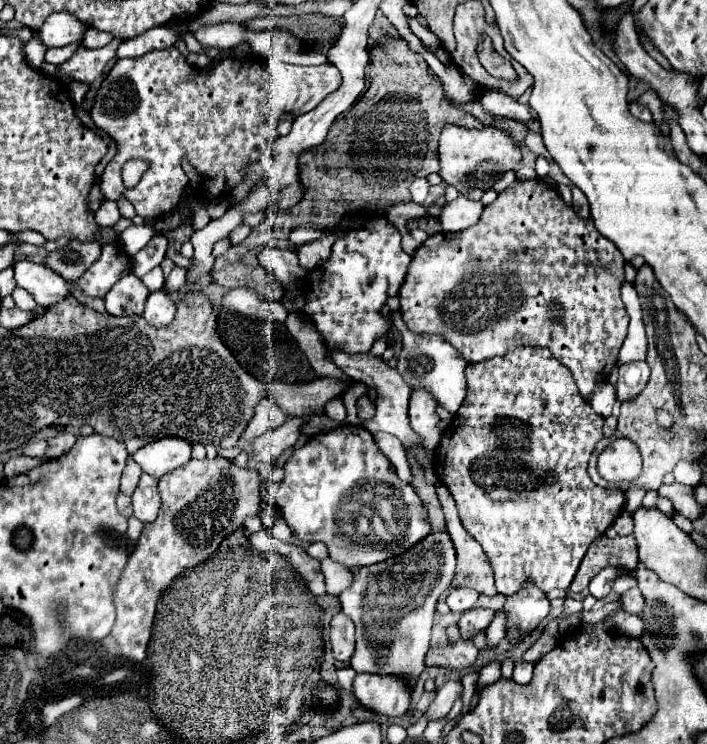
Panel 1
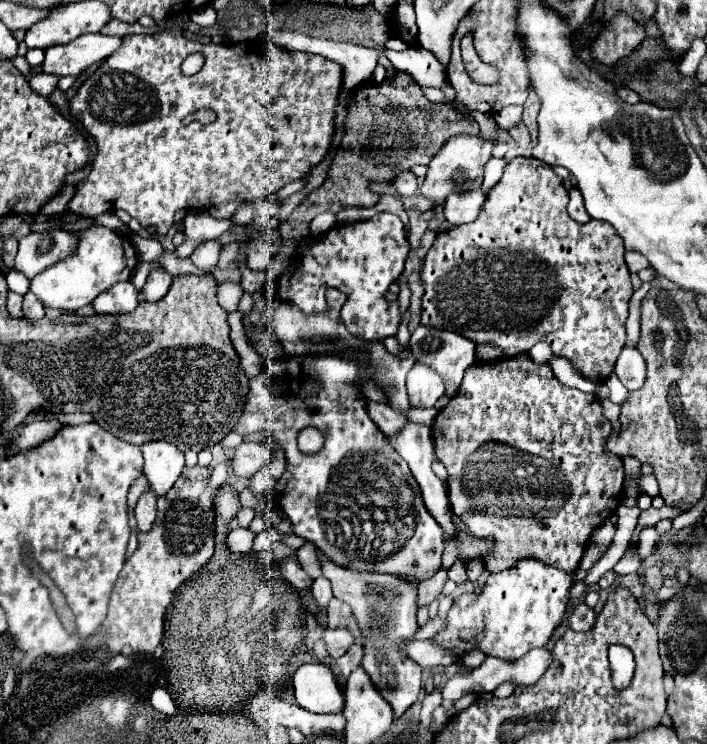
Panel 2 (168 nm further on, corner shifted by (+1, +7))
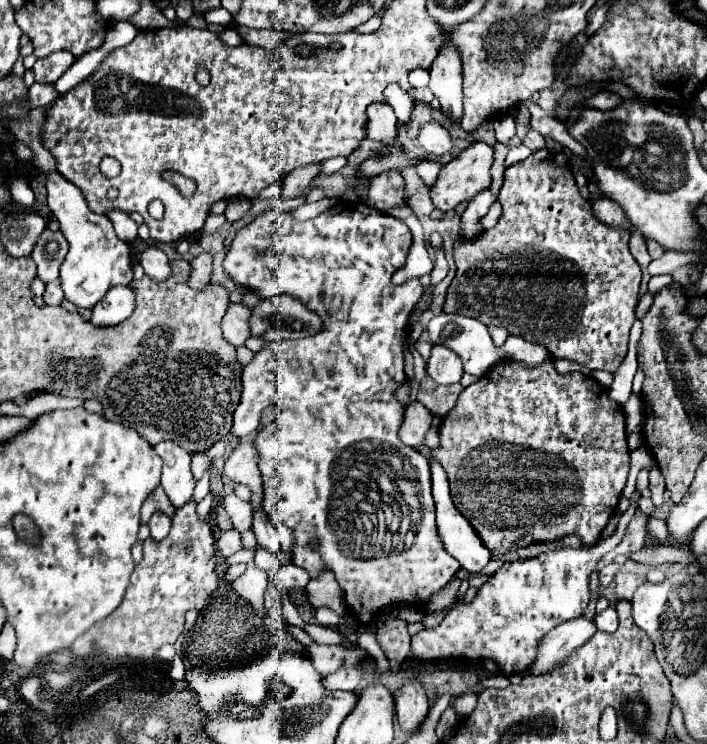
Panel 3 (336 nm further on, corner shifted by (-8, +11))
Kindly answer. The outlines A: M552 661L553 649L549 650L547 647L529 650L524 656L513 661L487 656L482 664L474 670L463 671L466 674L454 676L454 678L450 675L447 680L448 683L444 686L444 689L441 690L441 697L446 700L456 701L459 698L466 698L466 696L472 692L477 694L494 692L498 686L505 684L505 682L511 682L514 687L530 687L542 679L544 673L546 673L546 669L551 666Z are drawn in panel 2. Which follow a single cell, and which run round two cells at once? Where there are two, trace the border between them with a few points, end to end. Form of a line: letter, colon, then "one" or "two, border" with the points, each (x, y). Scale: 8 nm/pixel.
A: one

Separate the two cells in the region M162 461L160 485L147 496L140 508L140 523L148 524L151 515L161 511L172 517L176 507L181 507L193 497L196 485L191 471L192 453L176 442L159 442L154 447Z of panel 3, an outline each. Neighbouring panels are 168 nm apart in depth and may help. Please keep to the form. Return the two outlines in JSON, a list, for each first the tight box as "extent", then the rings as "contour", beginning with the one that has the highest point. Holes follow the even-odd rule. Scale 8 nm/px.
[{"extent":[154,442,196,507],"contour":[[[159,442],[154,447],[162,461],[160,485],[174,507],[181,507],[193,497],[196,485],[191,471],[192,453],[176,442]]]},{"extent":[140,485,176,524],"contour":[[[159,485],[143,501],[143,505],[140,508],[140,523],[148,524],[151,515],[158,511],[164,512],[167,516],[172,517],[175,510],[176,507],[171,504],[167,494],[163,491],[163,487]]]}]

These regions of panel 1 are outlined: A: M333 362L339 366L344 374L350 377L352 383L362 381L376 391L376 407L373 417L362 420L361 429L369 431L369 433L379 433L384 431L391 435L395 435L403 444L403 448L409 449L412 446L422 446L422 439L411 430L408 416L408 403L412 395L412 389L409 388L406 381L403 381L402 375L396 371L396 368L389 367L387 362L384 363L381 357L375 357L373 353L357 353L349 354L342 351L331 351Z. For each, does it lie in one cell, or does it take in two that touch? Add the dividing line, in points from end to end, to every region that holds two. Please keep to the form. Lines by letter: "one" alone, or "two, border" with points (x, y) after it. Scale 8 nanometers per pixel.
A: one

